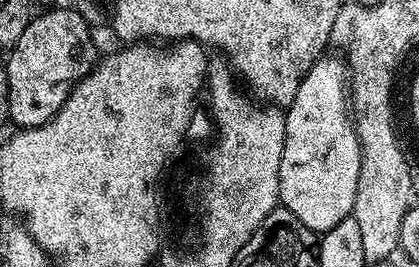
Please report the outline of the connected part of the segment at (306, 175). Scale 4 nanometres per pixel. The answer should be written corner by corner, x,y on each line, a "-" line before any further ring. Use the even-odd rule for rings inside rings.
325,54
317,60
306,78
302,78
302,86
298,86
298,94
294,94
294,102
288,105
284,117
280,204
291,210
306,227
317,234
328,233
334,226
338,226
338,222
352,215
362,159
356,126
350,119
350,73
347,63
339,55
336,56

